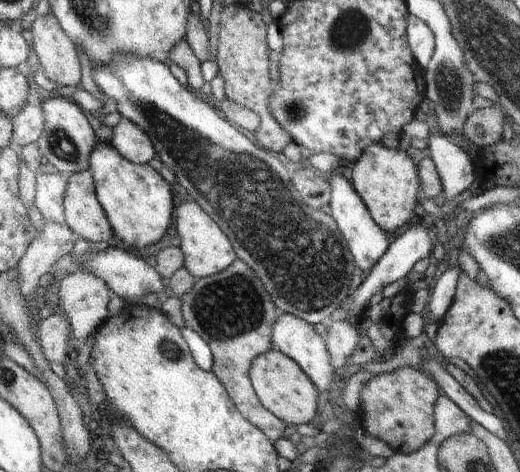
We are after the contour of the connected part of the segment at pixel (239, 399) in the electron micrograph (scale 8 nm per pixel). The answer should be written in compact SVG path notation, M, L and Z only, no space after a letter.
M237 258L217 274L200 278L179 297L185 325L207 341L214 360L212 371L225 387L239 412L274 442L283 435L286 424L269 412L255 394L250 376L252 360L274 348L272 328L282 313L264 284L245 261Z

